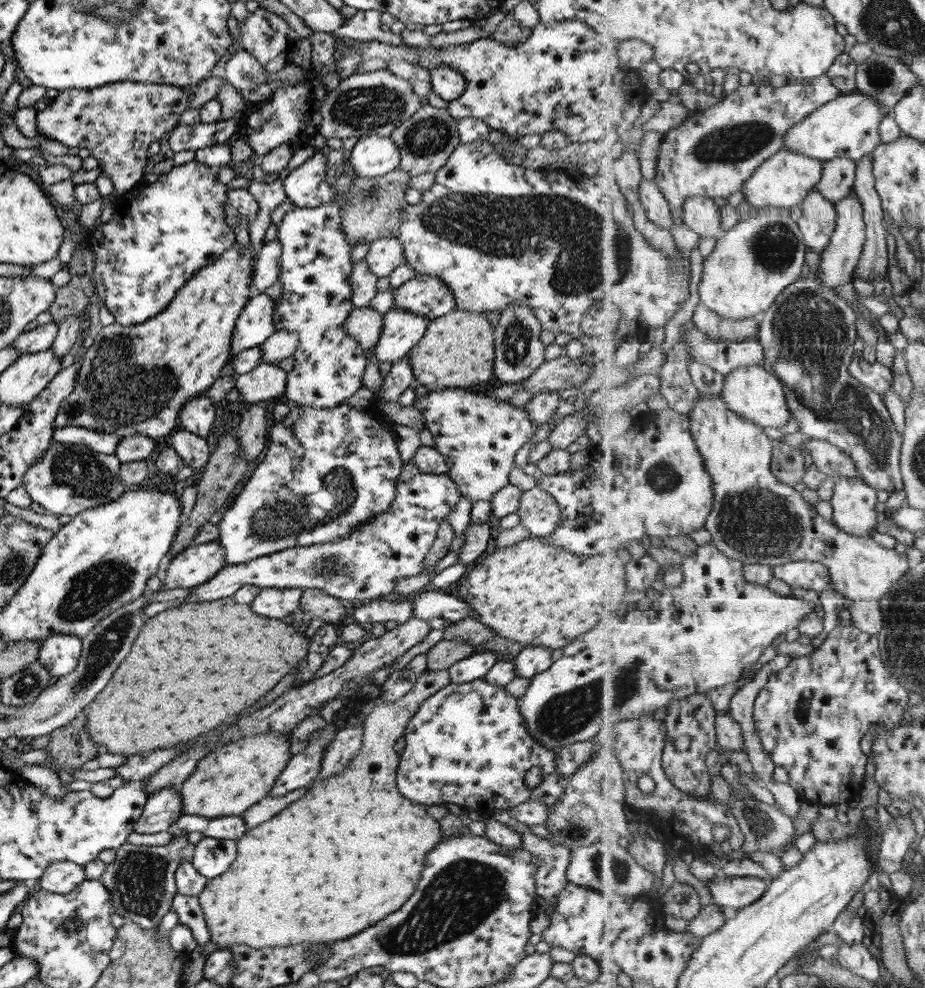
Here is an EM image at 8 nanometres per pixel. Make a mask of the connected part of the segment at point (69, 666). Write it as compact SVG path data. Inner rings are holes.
M55 634L40 642L36 660L51 677L59 679L74 670L82 649L81 638Z

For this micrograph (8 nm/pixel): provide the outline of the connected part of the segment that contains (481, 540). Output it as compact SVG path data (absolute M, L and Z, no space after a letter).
M489 521L470 522L465 529L464 543L456 553L458 557L457 563L462 563L466 567L474 564L479 560L486 549L487 542L491 538L491 526Z

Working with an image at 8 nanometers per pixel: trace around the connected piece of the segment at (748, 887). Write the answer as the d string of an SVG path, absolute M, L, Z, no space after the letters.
M721 877L715 879L713 883L707 882L709 893L711 894L713 901L720 906L730 906L735 909L745 908L750 904L754 904L756 900L762 898L766 894L769 885L765 880L757 877Z

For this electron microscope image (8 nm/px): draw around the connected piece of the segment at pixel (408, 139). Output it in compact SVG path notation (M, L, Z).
M429 104L420 106L415 114L401 122L388 137L399 149L398 168L405 171L409 179L439 170L450 157L451 151L460 144L455 127L456 121L447 113L447 108L433 108Z

